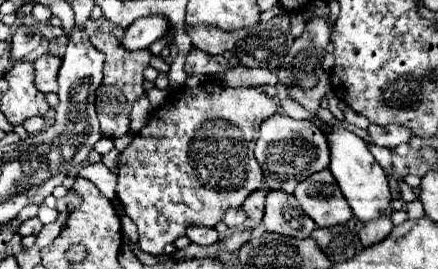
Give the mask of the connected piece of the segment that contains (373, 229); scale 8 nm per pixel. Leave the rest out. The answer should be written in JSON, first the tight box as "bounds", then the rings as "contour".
{"bounds":[360,215,392,245],"contour":[[[380,215],[380,219],[374,219],[372,223],[366,223],[360,231],[360,241],[362,245],[374,245],[378,241],[382,241],[384,237],[388,237],[388,233],[392,231],[392,221],[390,215]]]}

